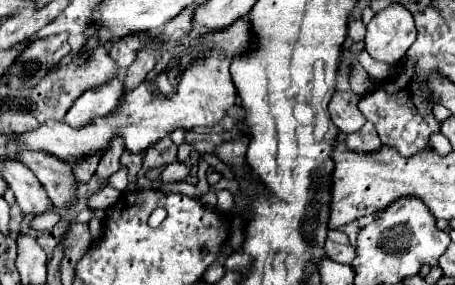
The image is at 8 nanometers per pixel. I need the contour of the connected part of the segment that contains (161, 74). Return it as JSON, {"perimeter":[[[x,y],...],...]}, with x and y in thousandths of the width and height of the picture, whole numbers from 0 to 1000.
{"perimeter":[[[523,63],[479,112],[462,105],[360,182],[321,281],[303,309],[281,323],[273,337],[273,365],[259,372],[259,386],[246,393],[237,414],[220,414],[202,428],[202,442],[185,442],[185,456],[158,456],[141,428],[101,428],[70,463],[44,470],[44,519],[97,526],[149,568],[176,561],[211,533],[215,519],[237,519],[251,477],[268,477],[286,533],[312,533],[387,449],[418,456],[435,442],[479,435],[497,407],[497,386],[510,379],[523,344],[519,302],[505,267],[510,211],[514,196],[527,196],[567,154],[563,133],[532,119],[541,112],[532,105],[536,77],[541,63]]]}

